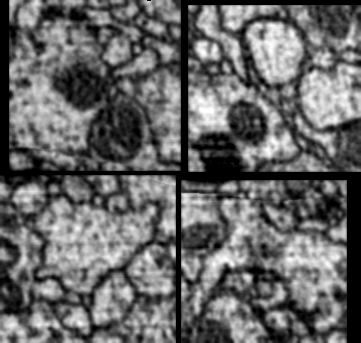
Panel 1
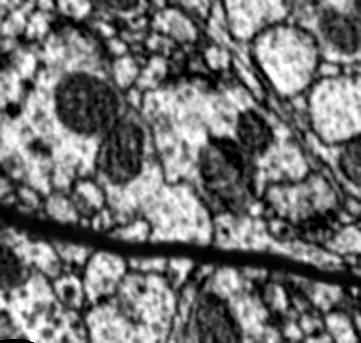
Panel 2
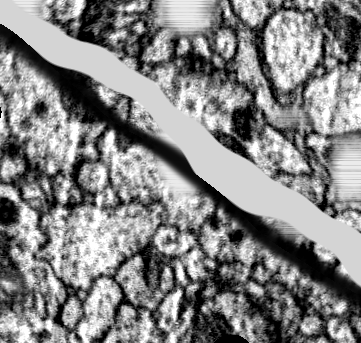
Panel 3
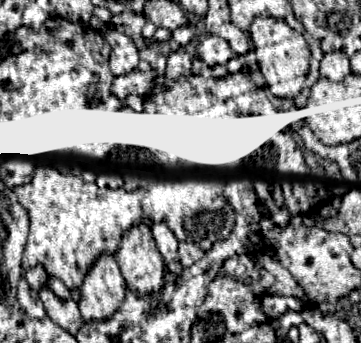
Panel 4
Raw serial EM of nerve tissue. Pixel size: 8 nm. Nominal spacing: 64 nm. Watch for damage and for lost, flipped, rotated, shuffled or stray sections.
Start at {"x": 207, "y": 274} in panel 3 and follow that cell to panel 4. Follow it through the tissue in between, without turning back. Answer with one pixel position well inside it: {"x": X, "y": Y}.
{"x": 191, "y": 254}

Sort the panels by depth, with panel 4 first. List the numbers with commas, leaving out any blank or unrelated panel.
4, 1, 2, 3

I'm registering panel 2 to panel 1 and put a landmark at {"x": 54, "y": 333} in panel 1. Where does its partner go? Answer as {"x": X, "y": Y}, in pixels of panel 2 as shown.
{"x": 45, "y": 304}

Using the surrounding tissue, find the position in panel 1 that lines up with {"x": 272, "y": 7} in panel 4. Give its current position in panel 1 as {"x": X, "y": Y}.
{"x": 264, "y": 9}

